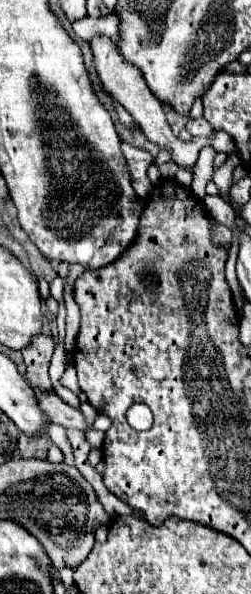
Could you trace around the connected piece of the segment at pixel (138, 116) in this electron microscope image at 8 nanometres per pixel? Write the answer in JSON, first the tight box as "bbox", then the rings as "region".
{"bbox":[89,35,235,169],"region":[[[95,35],[89,43],[91,43],[91,51],[93,51],[93,63],[95,63],[95,69],[97,69],[97,75],[99,75],[101,83],[135,117],[135,121],[139,123],[145,137],[149,141],[157,143],[161,149],[165,149],[179,167],[189,167],[191,169],[197,161],[197,155],[199,155],[201,147],[212,146],[217,152],[225,152],[226,154],[231,154],[235,150],[233,140],[222,130],[215,131],[208,137],[193,137],[193,141],[183,143],[179,137],[175,137],[171,133],[171,127],[165,119],[163,103],[157,101],[157,95],[153,95],[153,91],[147,87],[141,71],[137,67],[133,67],[127,59],[123,59],[121,51],[117,51],[117,43],[111,41],[107,35]]]}

